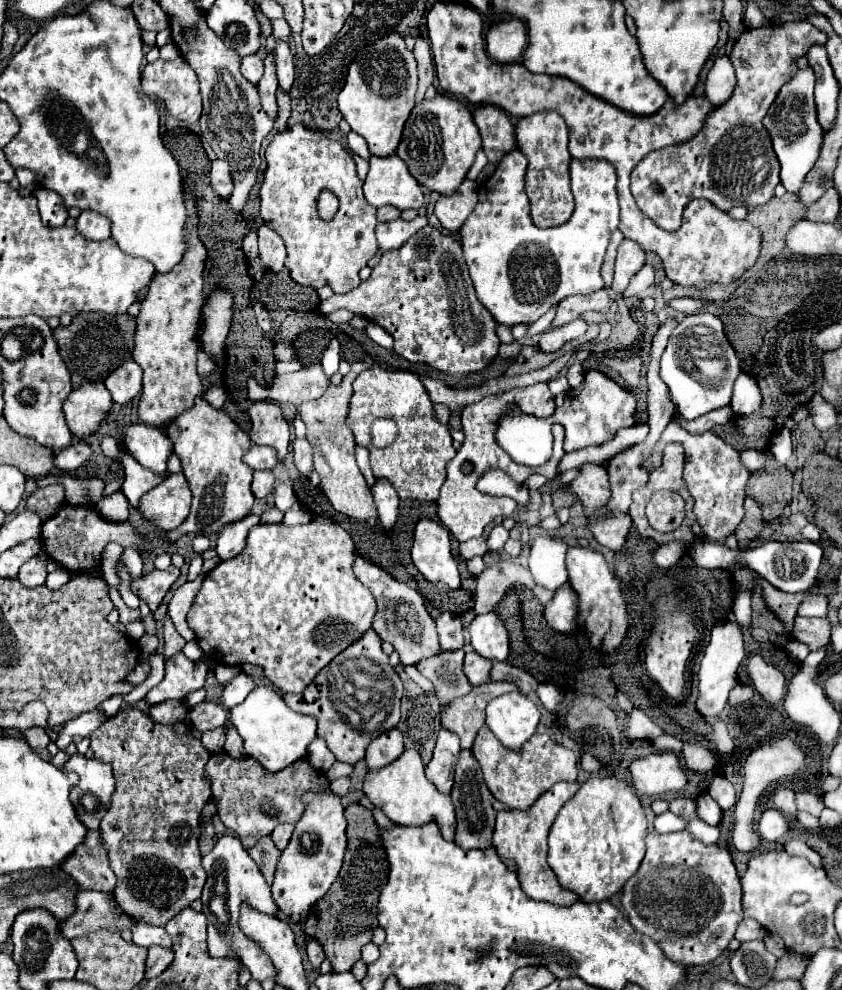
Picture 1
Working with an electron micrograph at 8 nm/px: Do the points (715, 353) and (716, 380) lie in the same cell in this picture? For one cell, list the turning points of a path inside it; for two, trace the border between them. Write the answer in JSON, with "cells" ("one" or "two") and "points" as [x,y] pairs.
{"cells":"one","points":[[723,359]]}

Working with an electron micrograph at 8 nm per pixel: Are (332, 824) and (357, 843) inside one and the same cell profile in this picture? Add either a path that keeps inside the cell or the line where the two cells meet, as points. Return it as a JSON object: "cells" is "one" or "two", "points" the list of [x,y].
{"cells":"two","points":[[312,909],[329,892],[343,864],[347,848],[346,806]]}

